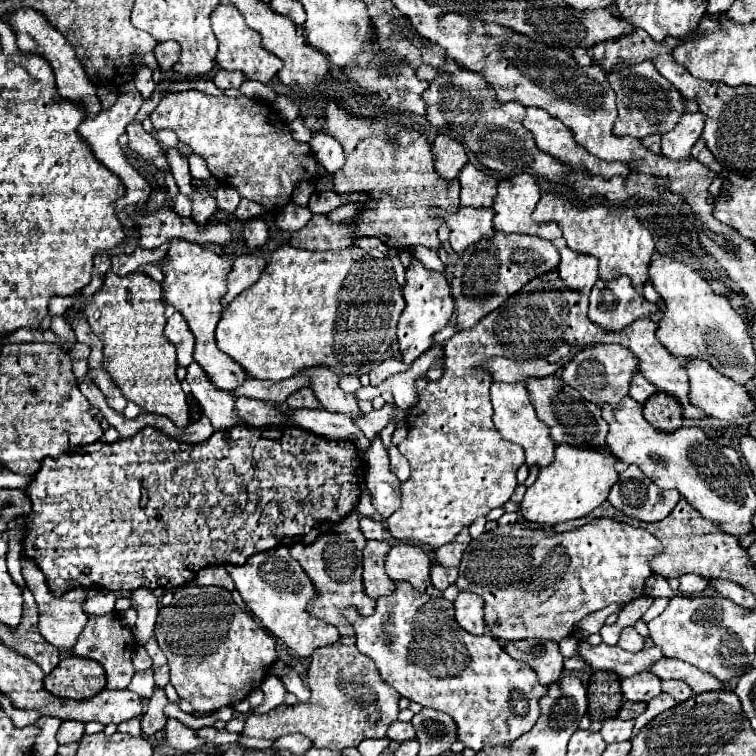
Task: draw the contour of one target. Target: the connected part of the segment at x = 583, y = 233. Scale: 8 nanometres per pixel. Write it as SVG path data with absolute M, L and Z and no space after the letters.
M545 192L541 200L535 206L533 220L553 220L563 232L563 238L567 246L575 252L591 254L599 258L599 276L605 280L613 280L619 276L629 276L637 292L641 292L641 284L649 280L647 266L651 258L655 256L655 244L647 228L635 218L633 208L627 208L627 212L613 212L601 204L589 204L589 206L575 206L573 200L565 198L563 194Z

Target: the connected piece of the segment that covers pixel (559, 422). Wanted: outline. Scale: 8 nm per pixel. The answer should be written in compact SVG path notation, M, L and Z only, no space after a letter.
M561 372L551 374L545 378L529 378L525 382L531 404L535 406L535 412L539 420L543 420L549 426L551 440L555 444L571 444L571 446L589 446L589 448L605 448L605 436L607 436L607 424L601 418L601 408L593 402L585 402L577 390L573 390L569 384L563 382Z

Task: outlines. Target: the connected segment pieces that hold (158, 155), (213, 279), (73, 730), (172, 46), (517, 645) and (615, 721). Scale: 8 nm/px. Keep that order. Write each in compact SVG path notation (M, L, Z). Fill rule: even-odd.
M135 122L129 124L127 126L127 136L129 136L129 146L135 152L139 152L145 160L153 162L159 170L167 170L169 168L167 160L165 160L165 156L161 152L161 146L157 144L157 140L149 132L143 130L141 124L135 124Z
M169 240L167 256L161 260L161 270L165 274L163 280L163 302L167 306L173 306L177 312L181 312L189 324L189 330L195 336L195 354L193 358L201 364L201 368L207 372L211 382L227 392L233 392L245 378L245 370L233 362L225 352L219 350L215 342L215 326L219 322L219 316L223 312L221 298L225 296L225 276L231 270L231 260L225 256L219 256L205 246L187 242L187 240Z
M65 720L65 722L61 722L61 726L57 730L57 742L59 744L79 742L81 736L83 736L83 728L85 728L85 724L81 724L77 720Z
M167 40L167 42L157 44L155 50L153 50L153 54L155 54L161 70L171 70L173 64L177 62L177 58L181 56L179 46L177 46L177 42L173 42L173 40Z
M535 638L521 642L503 642L503 650L511 658L529 664L537 672L539 682L545 686L555 682L563 672L563 656L557 642L537 642Z
M607 718L601 728L601 736L605 742L623 742L629 740L633 734L633 720L621 720L621 718Z

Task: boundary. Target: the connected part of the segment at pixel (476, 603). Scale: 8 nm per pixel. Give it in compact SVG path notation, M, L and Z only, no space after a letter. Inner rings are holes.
M461 590L453 604L455 604L455 618L463 630L471 634L485 632L485 620L483 620L485 602L481 602L477 594L467 594L467 590Z

